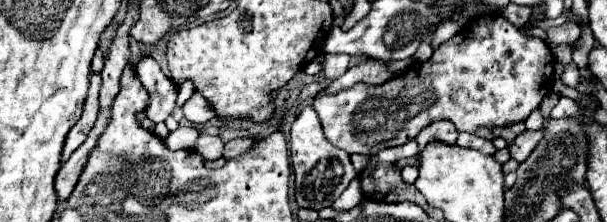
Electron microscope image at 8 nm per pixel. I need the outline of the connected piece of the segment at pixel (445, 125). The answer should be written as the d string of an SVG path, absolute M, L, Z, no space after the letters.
M439 120L439 122L431 122L431 126L423 128L419 134L417 134L417 144L419 144L419 150L423 150L423 146L431 140L441 140L441 142L447 142L447 144L455 144L457 140L457 130L455 130L455 124L447 122L447 120Z

